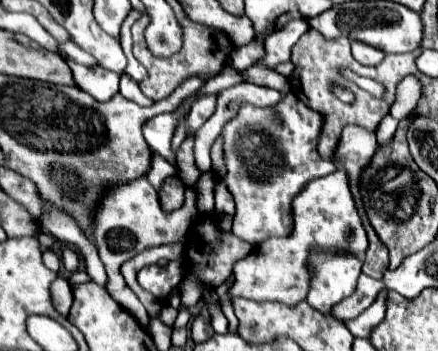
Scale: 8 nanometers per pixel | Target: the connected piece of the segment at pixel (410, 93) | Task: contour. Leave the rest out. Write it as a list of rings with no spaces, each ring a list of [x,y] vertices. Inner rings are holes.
[[[406,77],[400,85],[398,85],[398,93],[396,93],[396,101],[390,109],[390,115],[396,119],[404,119],[408,117],[414,109],[416,103],[420,99],[420,81],[414,77]]]

